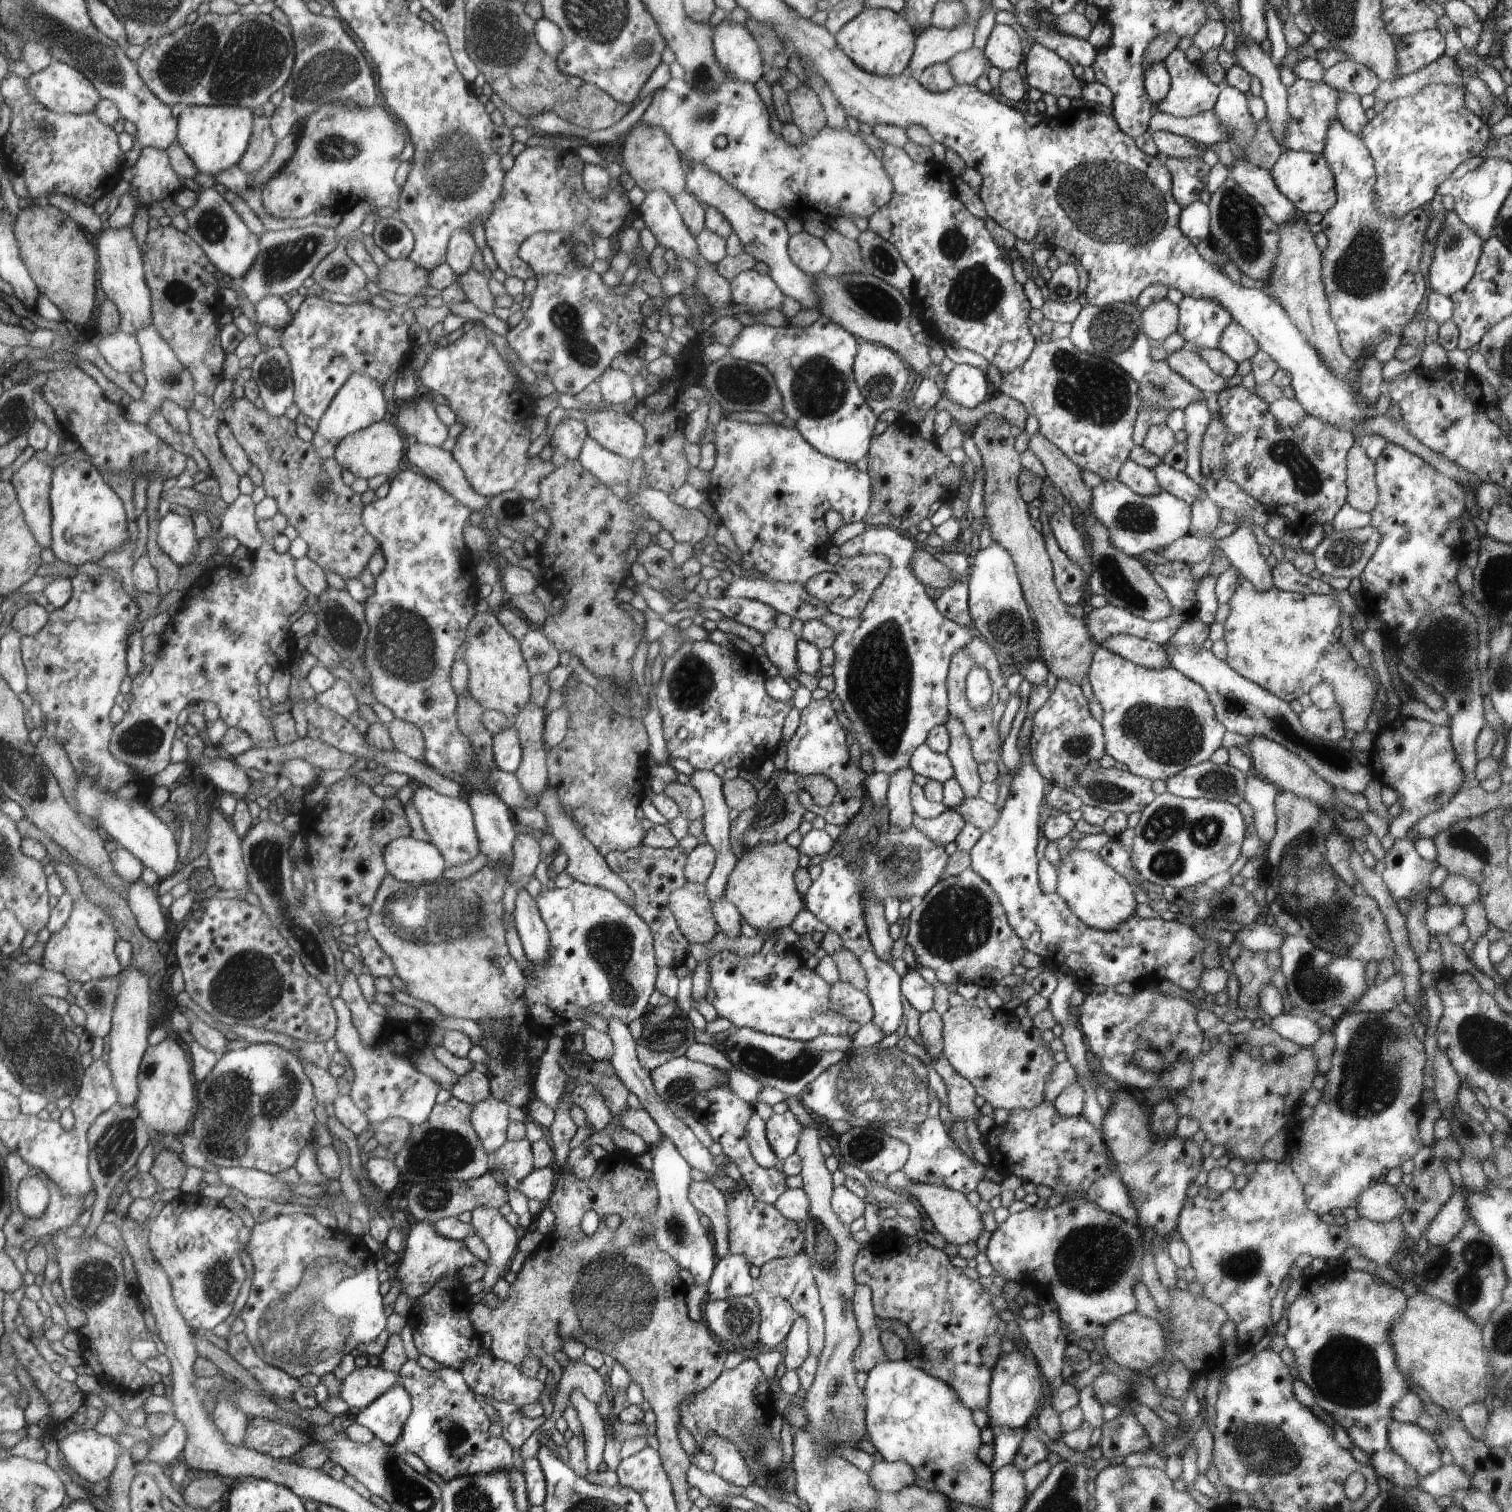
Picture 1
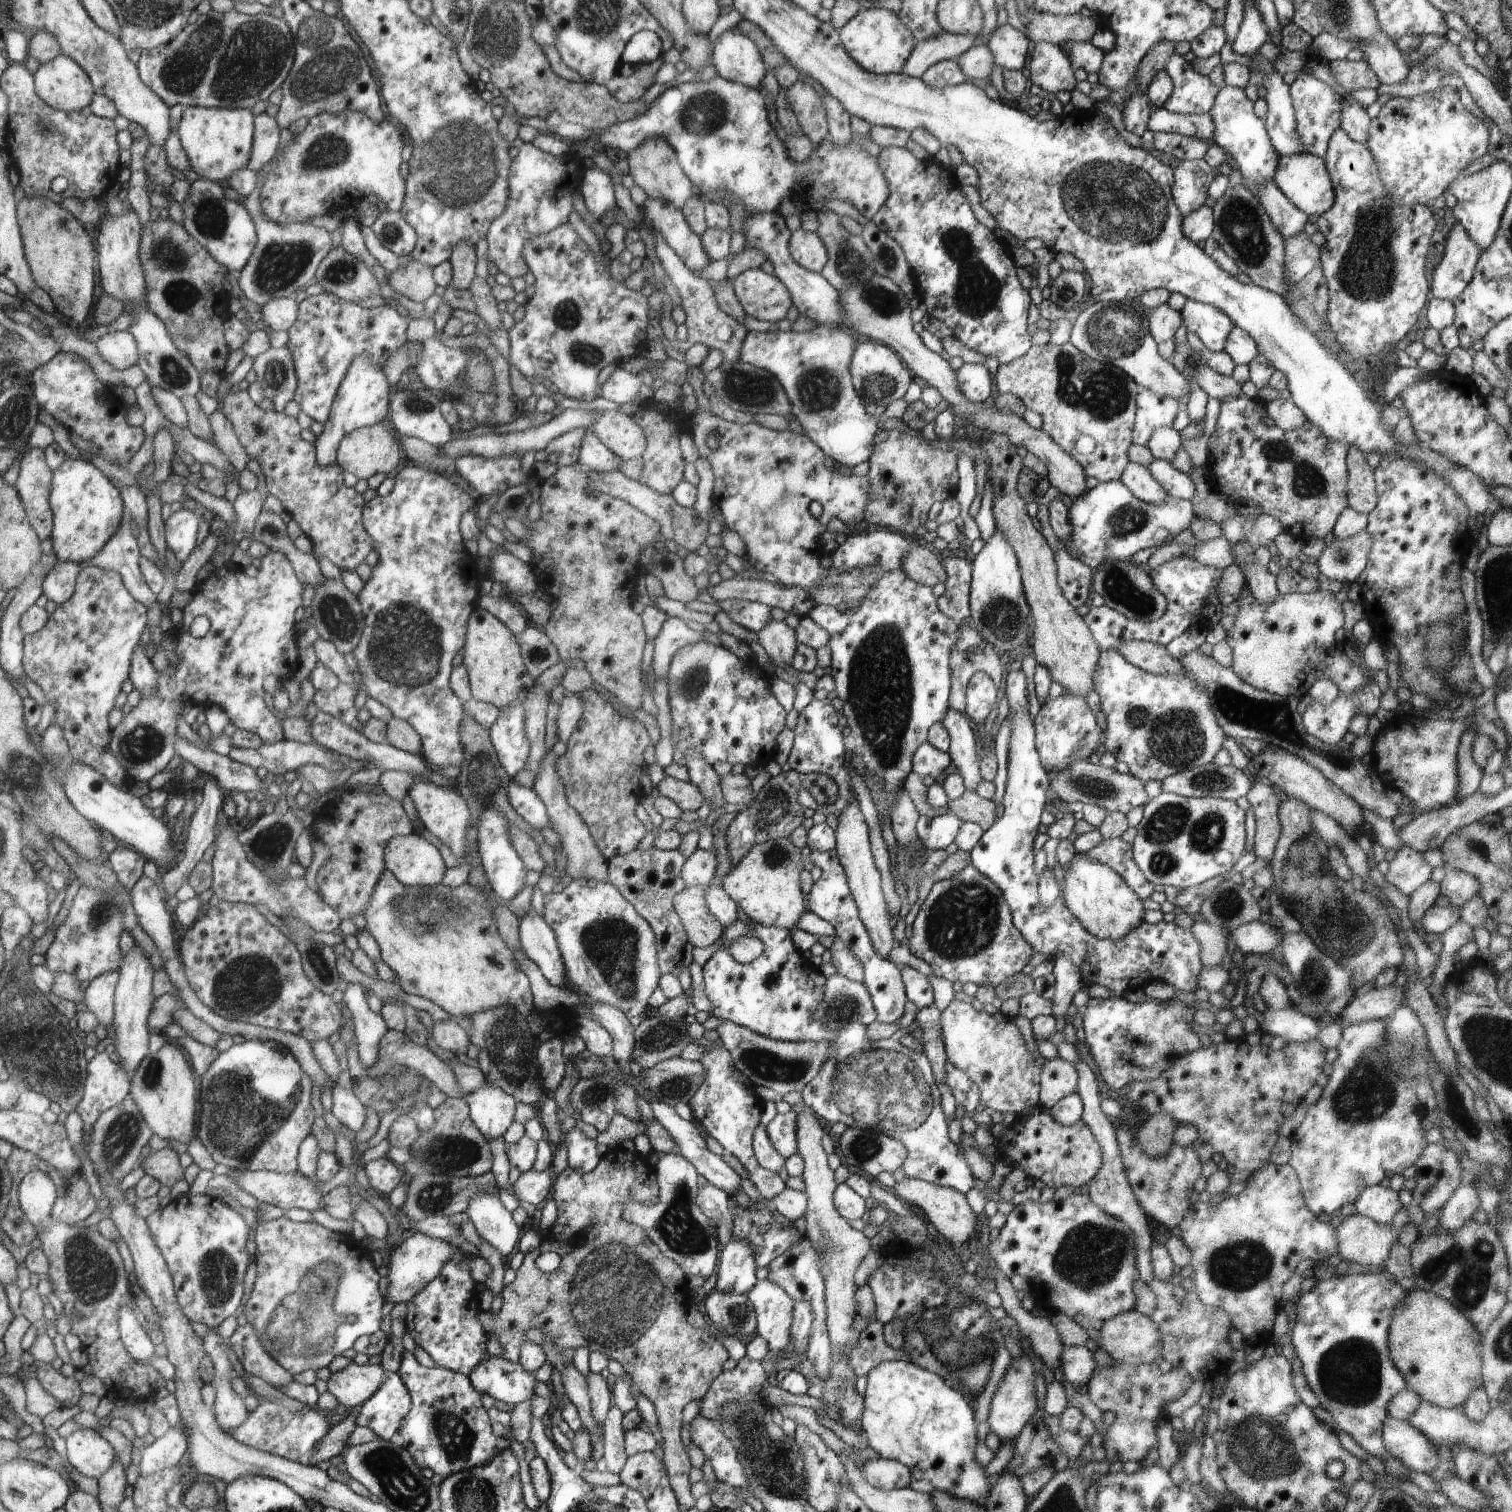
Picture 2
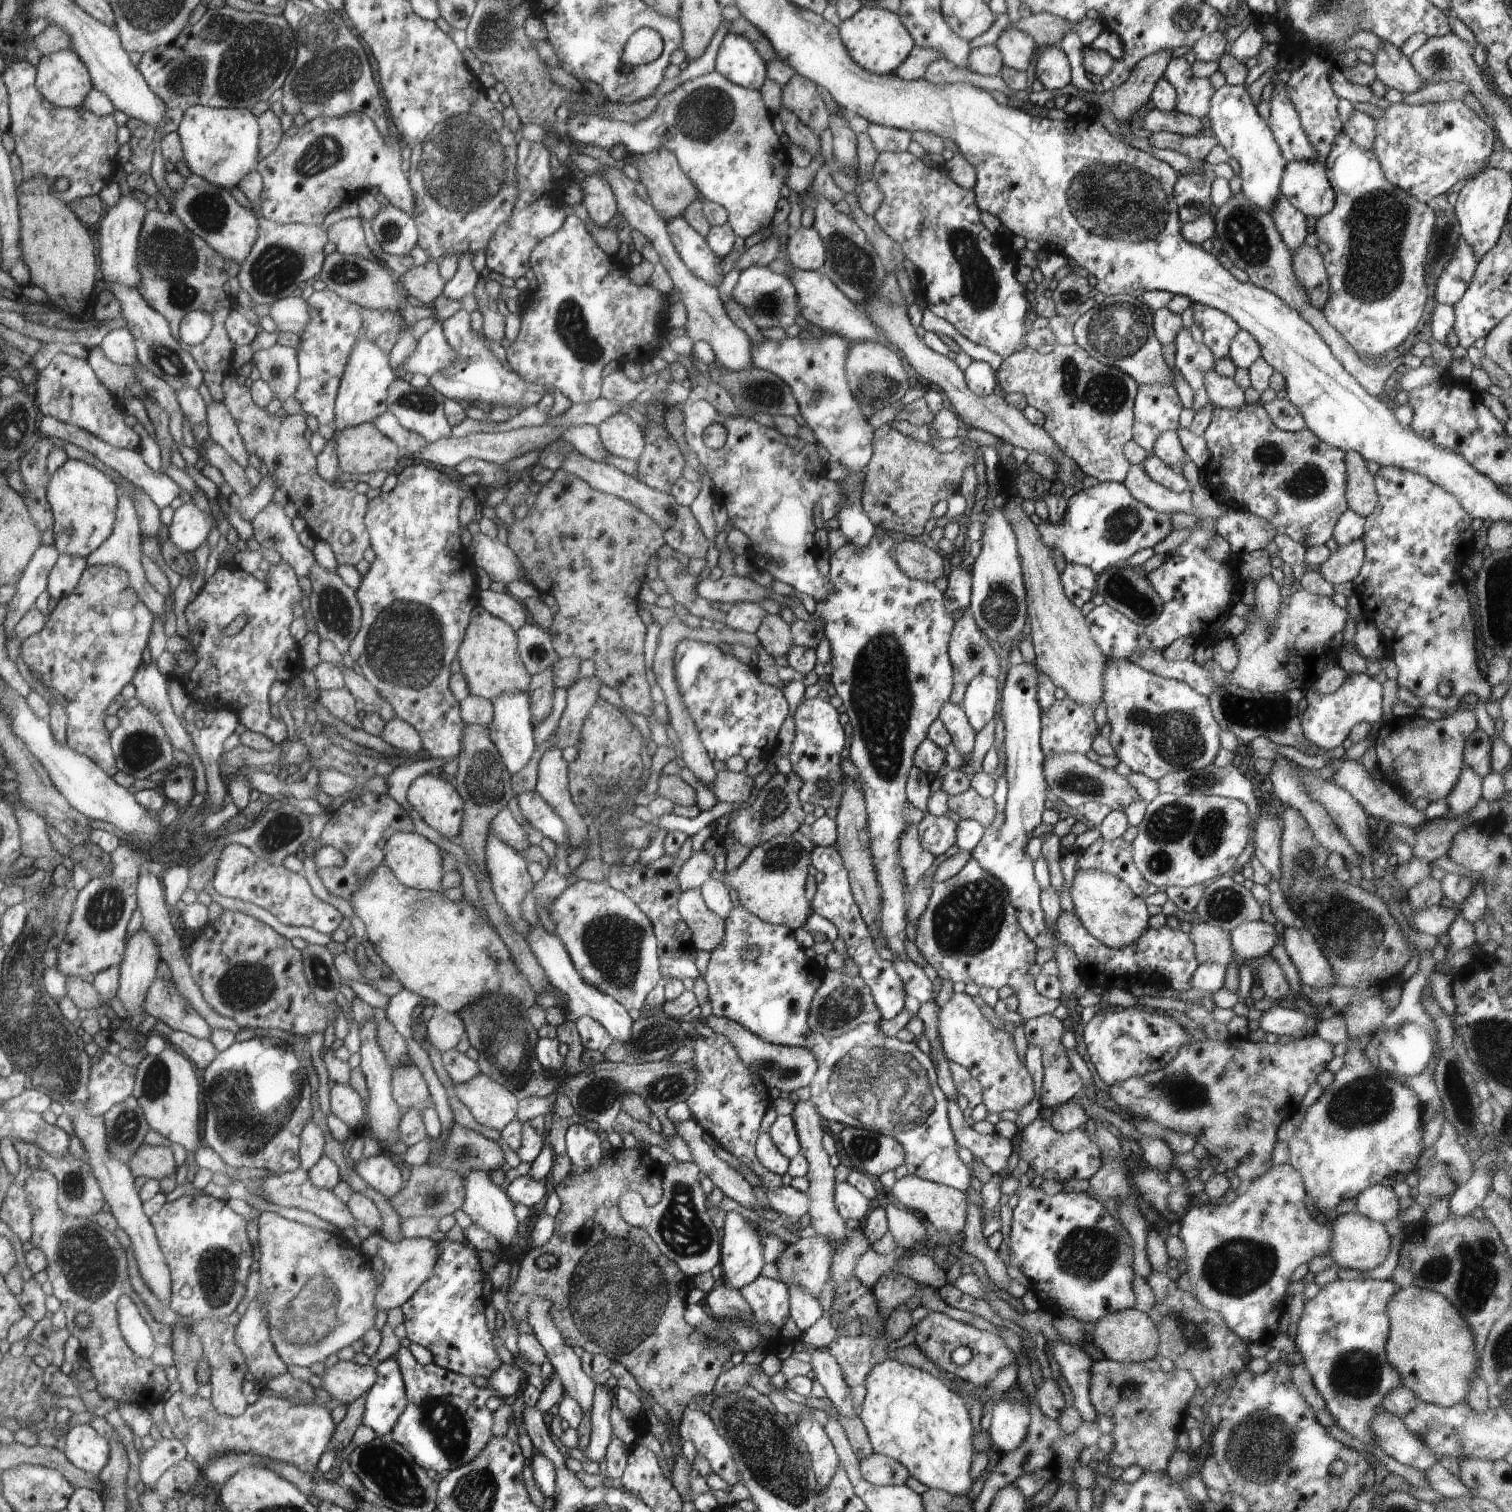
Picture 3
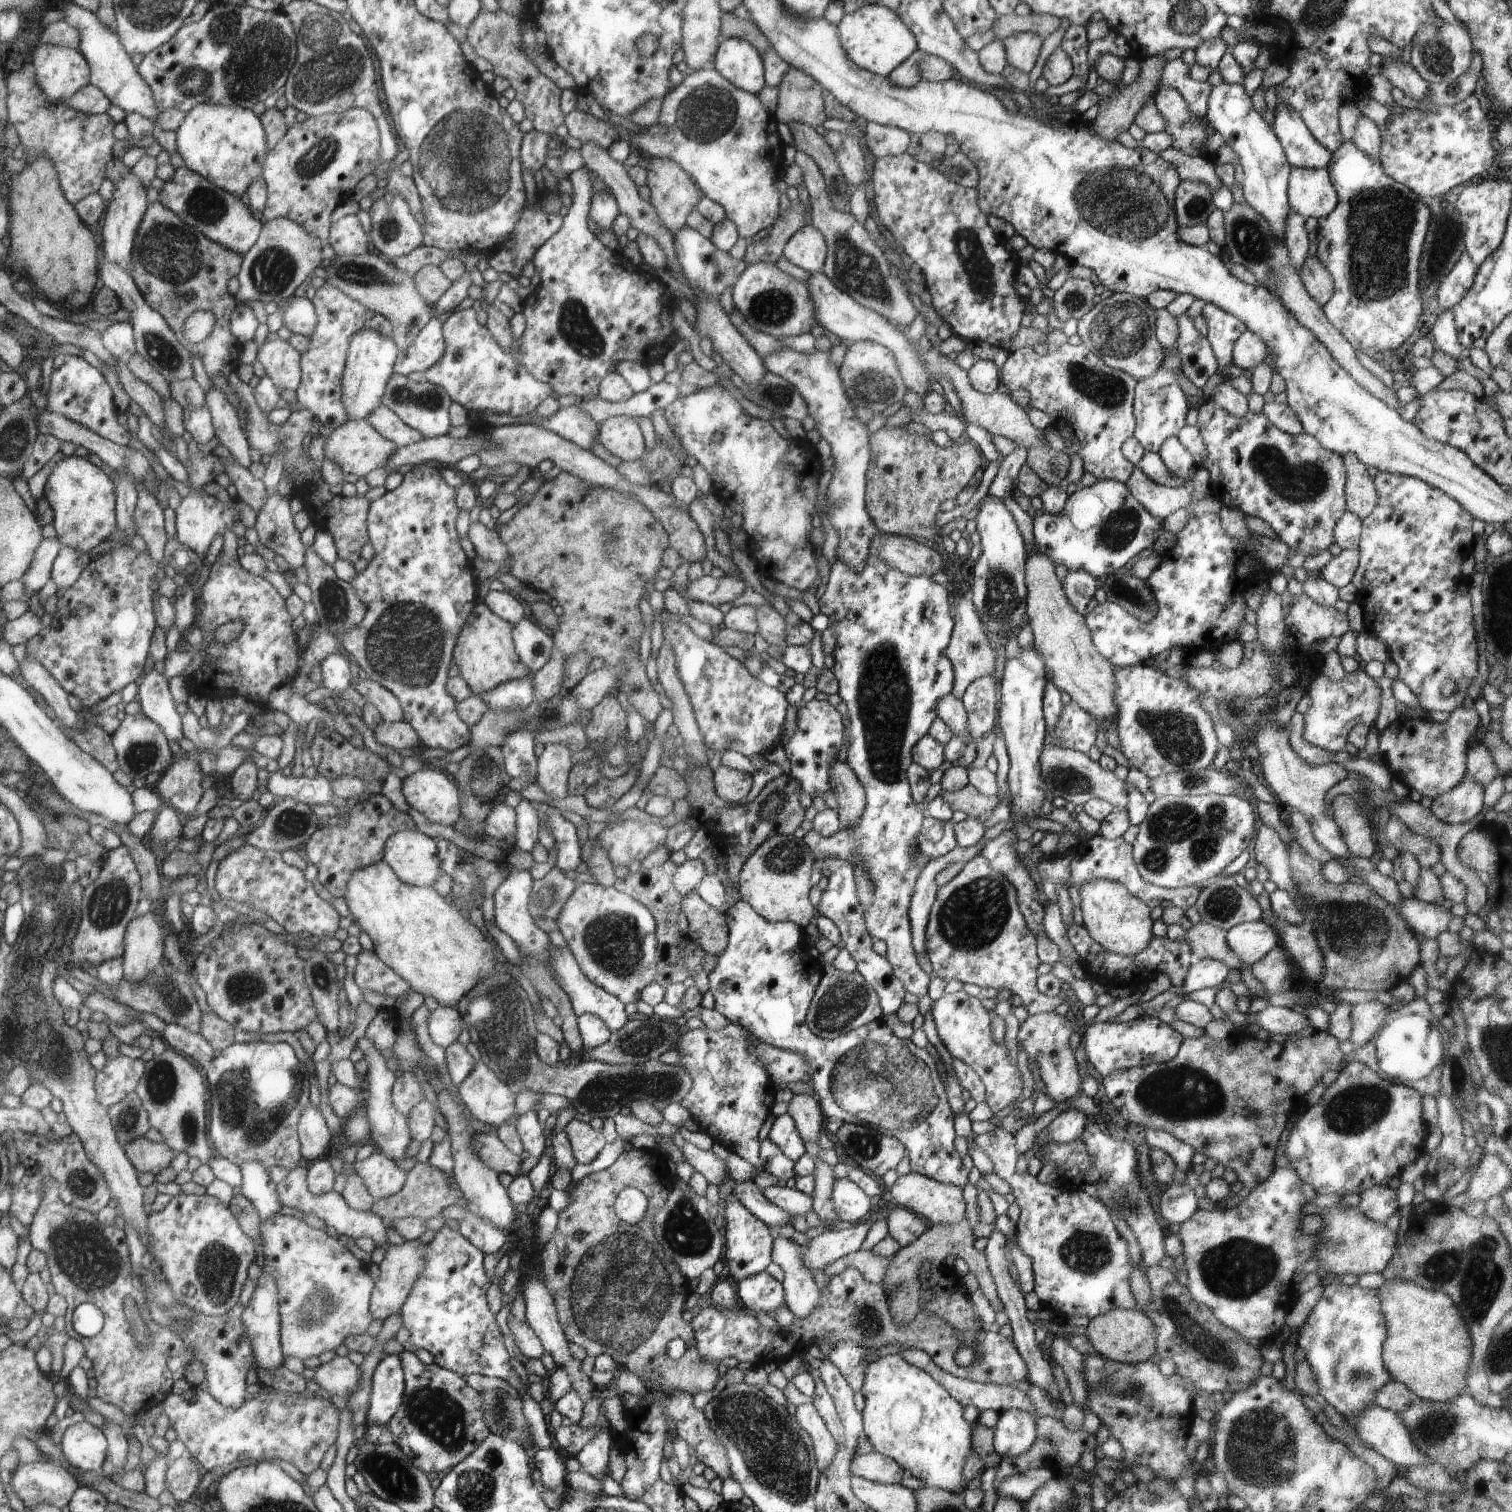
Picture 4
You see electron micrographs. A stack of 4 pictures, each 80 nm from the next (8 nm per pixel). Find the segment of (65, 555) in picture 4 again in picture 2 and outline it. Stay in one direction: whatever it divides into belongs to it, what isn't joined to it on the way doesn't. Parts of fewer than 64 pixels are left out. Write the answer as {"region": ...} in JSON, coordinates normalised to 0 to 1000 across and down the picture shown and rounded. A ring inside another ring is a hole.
{"region":[[[40,371],[36,376],[31,378],[28,384],[28,393],[31,397],[37,398],[38,400],[44,398],[49,392],[50,384],[53,376],[53,373]]]}

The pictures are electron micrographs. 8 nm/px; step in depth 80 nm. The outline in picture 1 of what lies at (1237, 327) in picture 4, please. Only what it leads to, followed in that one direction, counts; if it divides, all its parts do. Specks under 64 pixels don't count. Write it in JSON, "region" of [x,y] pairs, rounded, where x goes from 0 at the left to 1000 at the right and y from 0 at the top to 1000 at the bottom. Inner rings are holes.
{"region":[[[783,195],[778,201],[778,220],[791,231],[806,231],[808,219],[814,214],[815,208],[804,198]]]}

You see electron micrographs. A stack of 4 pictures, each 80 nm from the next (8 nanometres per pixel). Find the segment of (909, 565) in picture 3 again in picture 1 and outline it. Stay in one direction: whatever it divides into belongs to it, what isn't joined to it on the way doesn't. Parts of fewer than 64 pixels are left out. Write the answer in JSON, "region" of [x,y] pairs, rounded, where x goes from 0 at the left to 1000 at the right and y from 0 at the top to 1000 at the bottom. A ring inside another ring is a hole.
{"region":[[[606,363],[601,370],[606,382],[612,388],[626,390],[630,388],[632,384],[630,378],[615,365]]]}

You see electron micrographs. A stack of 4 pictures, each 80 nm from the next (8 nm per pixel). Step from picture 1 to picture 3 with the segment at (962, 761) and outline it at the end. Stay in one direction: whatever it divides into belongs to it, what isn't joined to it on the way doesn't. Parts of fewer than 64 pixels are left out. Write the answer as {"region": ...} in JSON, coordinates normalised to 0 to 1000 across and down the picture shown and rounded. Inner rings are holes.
{"region":[[[627,464],[626,466],[623,467],[621,476],[629,485],[630,493],[638,500],[637,503],[640,505],[642,503],[643,496],[644,496],[646,484],[640,478],[639,472],[636,467]]]}

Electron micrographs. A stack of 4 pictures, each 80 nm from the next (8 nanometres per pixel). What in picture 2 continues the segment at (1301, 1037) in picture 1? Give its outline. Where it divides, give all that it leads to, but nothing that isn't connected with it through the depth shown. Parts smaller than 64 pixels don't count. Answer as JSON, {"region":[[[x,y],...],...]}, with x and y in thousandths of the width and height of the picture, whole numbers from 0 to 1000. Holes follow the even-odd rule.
{"region":[[[853,666],[836,671],[833,682],[850,687],[853,690],[863,690],[872,688],[874,675],[870,675]]]}

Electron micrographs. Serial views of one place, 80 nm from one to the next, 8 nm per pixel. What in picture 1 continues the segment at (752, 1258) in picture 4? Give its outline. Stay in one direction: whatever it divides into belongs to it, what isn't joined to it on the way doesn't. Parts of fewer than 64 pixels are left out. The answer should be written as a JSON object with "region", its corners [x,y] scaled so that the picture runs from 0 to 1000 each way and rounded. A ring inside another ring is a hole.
{"region":[[[481,829],[476,833],[469,847],[469,860],[478,860],[500,855],[501,849],[500,846],[496,844],[496,837],[497,835],[491,830]]]}

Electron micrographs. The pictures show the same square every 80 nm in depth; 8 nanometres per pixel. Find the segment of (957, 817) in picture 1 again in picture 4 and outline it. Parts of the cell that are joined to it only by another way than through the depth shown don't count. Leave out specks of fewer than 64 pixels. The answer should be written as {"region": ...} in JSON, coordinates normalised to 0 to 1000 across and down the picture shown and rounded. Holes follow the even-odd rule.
{"region":[[[612,540],[606,554],[606,561],[616,567],[624,566],[633,560],[631,543]]]}

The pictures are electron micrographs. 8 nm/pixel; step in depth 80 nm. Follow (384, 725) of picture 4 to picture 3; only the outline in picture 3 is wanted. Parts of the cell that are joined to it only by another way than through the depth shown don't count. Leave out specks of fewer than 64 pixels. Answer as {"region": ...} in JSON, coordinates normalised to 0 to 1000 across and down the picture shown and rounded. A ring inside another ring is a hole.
{"region":[[[262,474],[255,479],[252,489],[256,493],[269,498],[279,497],[278,488],[275,482]]]}

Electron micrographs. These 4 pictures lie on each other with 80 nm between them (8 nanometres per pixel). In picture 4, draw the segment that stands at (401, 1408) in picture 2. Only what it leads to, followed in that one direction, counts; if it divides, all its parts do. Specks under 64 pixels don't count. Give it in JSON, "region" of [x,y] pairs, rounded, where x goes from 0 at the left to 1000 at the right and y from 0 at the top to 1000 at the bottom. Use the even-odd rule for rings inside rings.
{"region":[[[255,896],[247,909],[243,940],[257,943],[269,925],[269,911],[263,896]]]}

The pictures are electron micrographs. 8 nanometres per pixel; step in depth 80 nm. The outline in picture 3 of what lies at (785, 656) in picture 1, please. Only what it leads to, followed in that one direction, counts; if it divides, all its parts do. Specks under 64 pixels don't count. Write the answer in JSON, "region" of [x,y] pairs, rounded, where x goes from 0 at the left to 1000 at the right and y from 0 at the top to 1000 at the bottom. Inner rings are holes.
{"region":[[[507,406],[505,407],[499,420],[504,429],[512,435],[520,434],[521,431],[526,427],[523,414],[516,407]]]}

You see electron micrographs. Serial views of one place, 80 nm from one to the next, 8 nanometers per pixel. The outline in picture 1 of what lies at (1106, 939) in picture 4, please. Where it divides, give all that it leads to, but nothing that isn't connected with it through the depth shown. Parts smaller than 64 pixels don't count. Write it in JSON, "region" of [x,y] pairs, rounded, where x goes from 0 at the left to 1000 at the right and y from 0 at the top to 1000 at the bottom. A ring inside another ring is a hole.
{"region":[[[711,560],[702,566],[698,590],[718,612],[729,616],[737,615],[746,606],[751,605],[751,587],[737,575],[725,563]]]}

